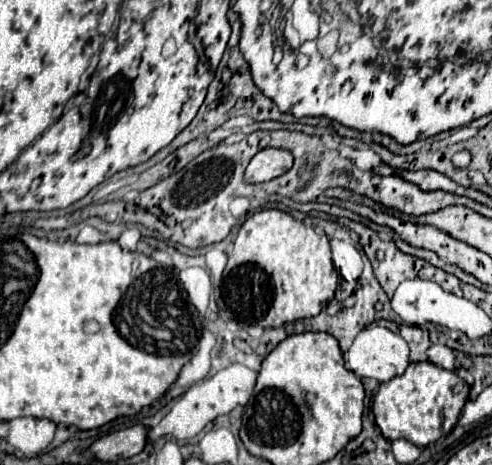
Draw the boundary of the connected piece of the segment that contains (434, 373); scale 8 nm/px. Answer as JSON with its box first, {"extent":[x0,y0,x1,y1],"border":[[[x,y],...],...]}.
{"extent":[371,362,469,448],"border":[[[417,362],[409,364],[401,376],[395,376],[379,386],[377,394],[373,396],[371,410],[383,438],[391,442],[403,438],[419,448],[425,448],[453,430],[467,396],[469,384],[455,372],[437,368],[431,362]]]}

